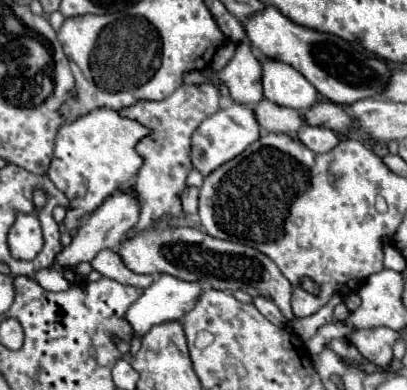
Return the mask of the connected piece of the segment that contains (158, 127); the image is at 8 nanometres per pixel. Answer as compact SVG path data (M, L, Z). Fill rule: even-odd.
M212 83L202 85L182 85L164 101L142 101L134 107L126 107L120 113L138 119L142 125L152 129L152 135L138 143L138 153L144 157L144 165L136 177L136 191L142 199L140 221L134 231L142 231L160 221L160 217L180 217L182 201L180 195L186 189L184 181L192 171L190 151L192 151L192 133L198 125L218 111L218 89Z

